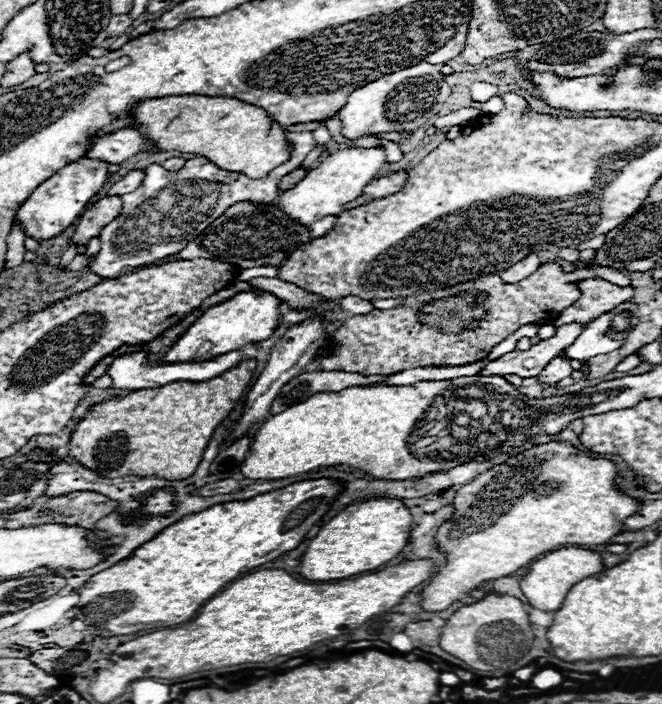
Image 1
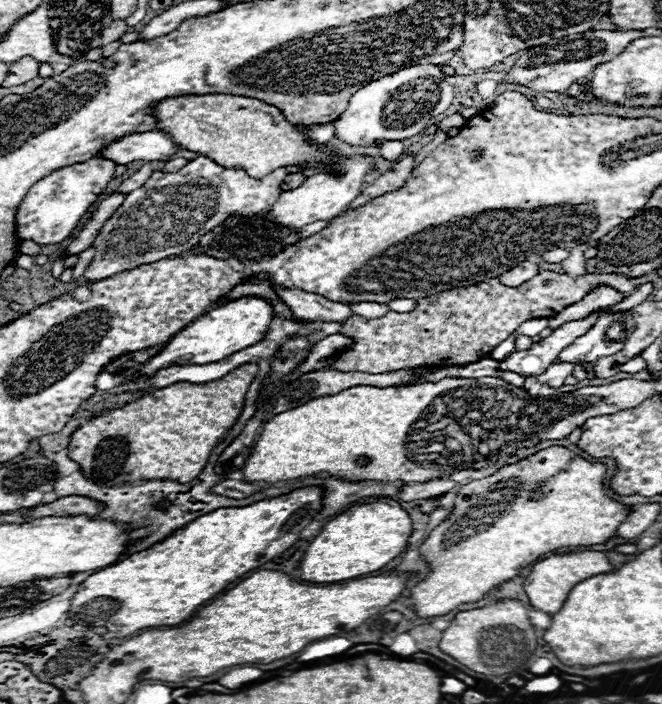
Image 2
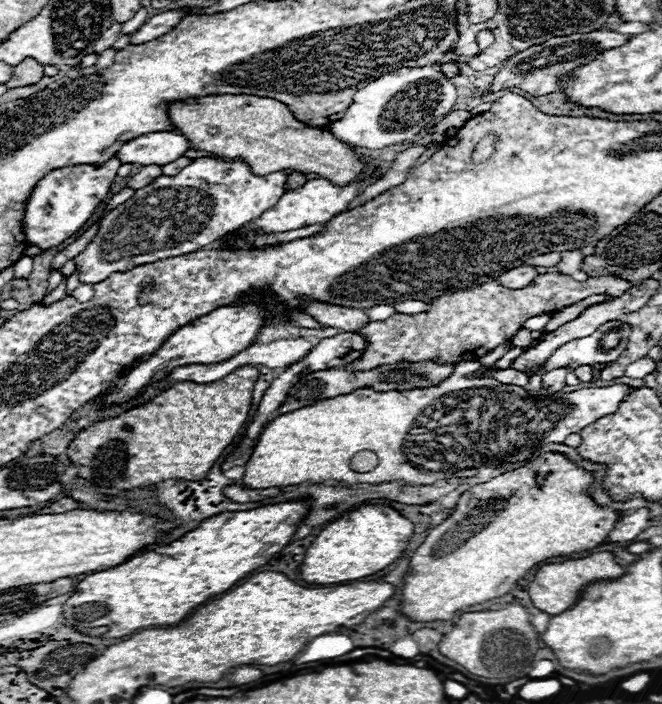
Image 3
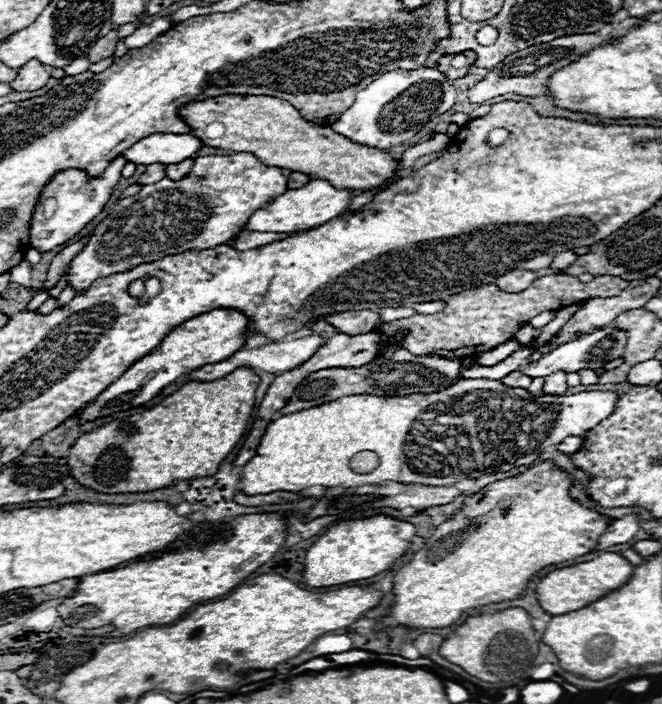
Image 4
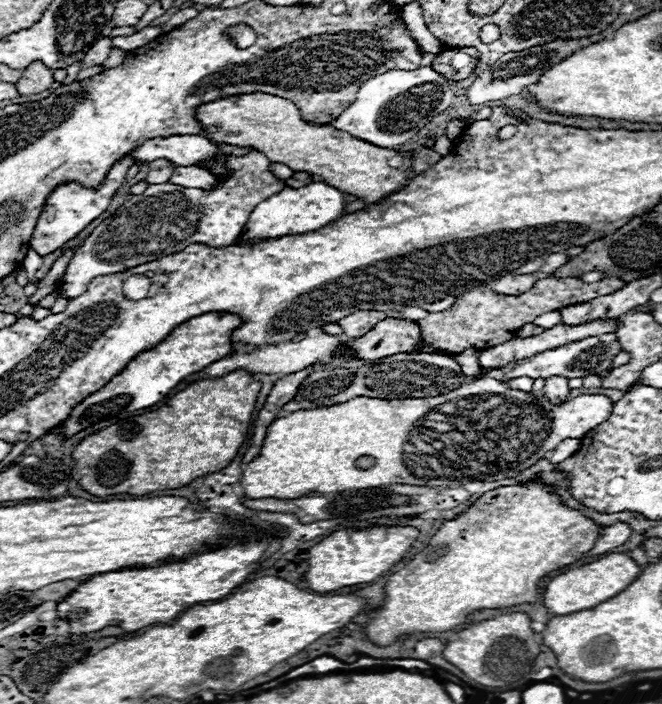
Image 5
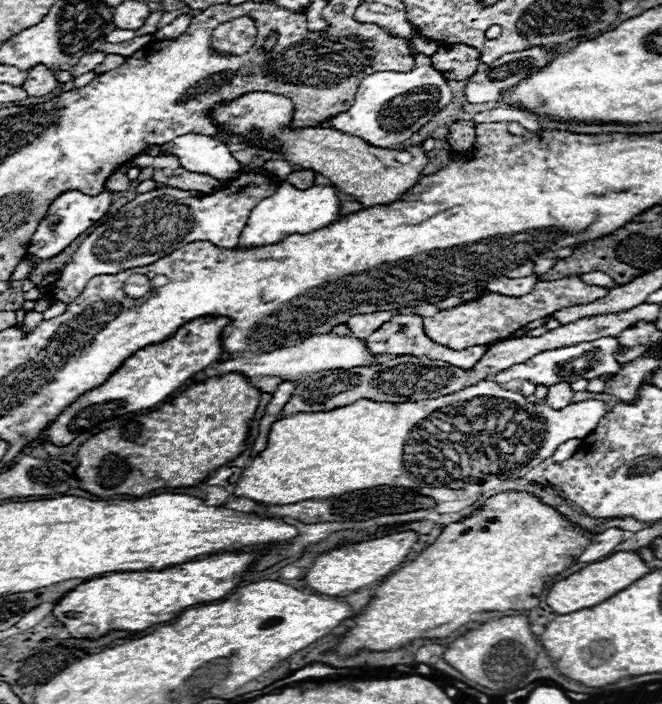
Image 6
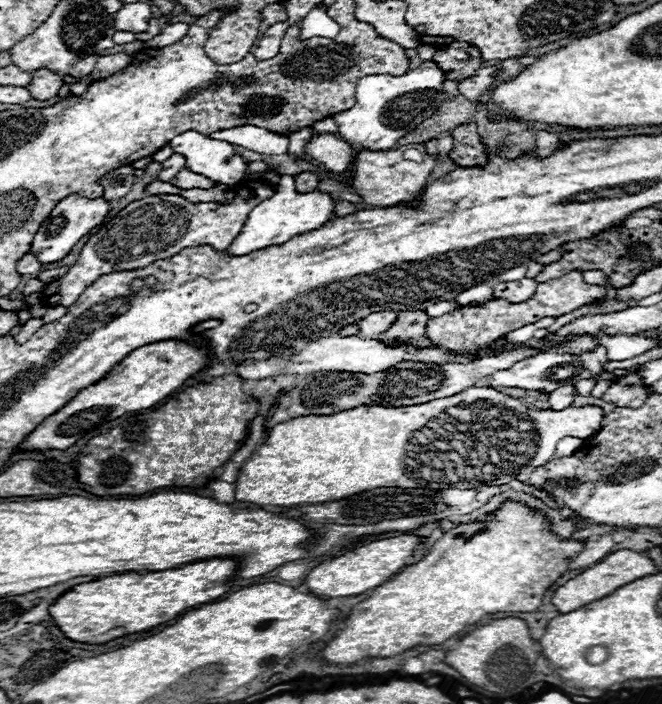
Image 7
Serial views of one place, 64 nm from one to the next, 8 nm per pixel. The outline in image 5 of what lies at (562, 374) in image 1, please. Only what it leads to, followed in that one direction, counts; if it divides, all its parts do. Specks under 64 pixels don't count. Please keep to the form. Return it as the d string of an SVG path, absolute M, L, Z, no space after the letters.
M556 376L556 378L548 378L546 380L544 398L548 398L550 402L554 402L554 404L564 402L568 398L568 392L570 392L570 388L568 388L568 380L566 378Z

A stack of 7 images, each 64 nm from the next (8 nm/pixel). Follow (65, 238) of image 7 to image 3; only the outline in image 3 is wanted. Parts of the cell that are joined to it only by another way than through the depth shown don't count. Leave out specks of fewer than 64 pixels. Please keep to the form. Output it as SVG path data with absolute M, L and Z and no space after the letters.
M112 158L102 166L94 164L78 164L52 170L46 174L34 188L24 208L24 236L30 244L40 246L42 250L54 248L78 232L84 222L94 214L94 208L106 198L110 184L116 178L116 170L120 168L120 160Z

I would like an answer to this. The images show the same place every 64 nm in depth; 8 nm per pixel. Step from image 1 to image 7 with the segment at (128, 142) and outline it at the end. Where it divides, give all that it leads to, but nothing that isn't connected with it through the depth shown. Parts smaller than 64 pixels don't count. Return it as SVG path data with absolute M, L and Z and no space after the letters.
M184 132L184 134L176 136L170 142L170 148L176 154L182 154L186 158L186 168L188 170L192 170L196 174L204 174L204 176L208 176L210 180L214 180L218 184L234 184L234 182L240 182L244 178L246 164L242 160L242 156L234 152L230 142L214 140L214 138L198 134L198 132Z

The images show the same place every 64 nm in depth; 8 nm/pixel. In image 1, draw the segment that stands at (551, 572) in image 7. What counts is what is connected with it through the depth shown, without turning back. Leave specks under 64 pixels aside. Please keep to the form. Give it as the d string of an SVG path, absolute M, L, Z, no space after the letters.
M546 442L532 446L506 462L492 466L490 470L478 474L472 482L464 484L452 502L454 514L446 520L438 532L436 542L446 556L446 566L432 578L432 582L422 590L422 606L430 612L444 610L460 596L470 594L480 582L510 576L518 568L528 566L538 556L552 552L564 544L606 544L610 538L624 530L624 520L638 512L640 500L626 496L618 488L620 470L616 462L606 458L590 458L570 442Z

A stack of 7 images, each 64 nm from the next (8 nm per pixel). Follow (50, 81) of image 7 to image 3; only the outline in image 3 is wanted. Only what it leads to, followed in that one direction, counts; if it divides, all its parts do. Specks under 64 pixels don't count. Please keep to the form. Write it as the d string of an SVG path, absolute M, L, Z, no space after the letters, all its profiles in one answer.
M26 58L24 62L20 62L20 66L12 68L12 78L8 80L8 88L36 84L42 76L44 76L44 68L40 66L40 62Z

